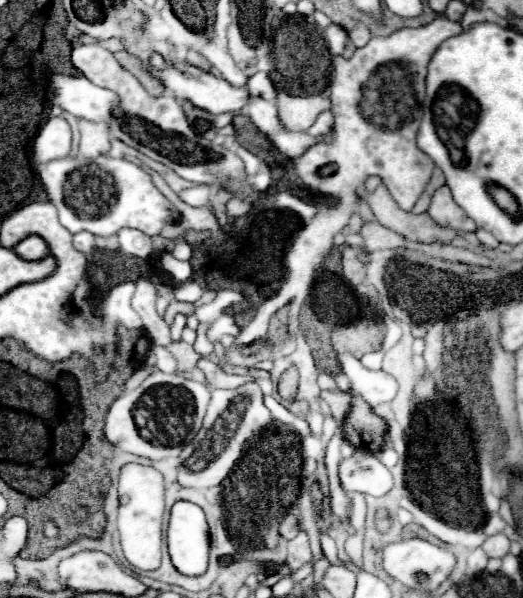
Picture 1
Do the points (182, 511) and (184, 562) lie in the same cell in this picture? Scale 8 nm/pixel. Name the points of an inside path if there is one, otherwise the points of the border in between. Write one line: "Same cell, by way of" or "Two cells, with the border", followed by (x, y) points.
Same cell, by way of (189, 537)

